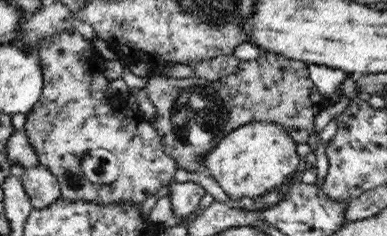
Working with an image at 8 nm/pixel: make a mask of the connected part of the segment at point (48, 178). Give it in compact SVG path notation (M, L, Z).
M41 165L17 173L22 181L33 210L50 208L56 200L60 200L60 185L56 177Z

